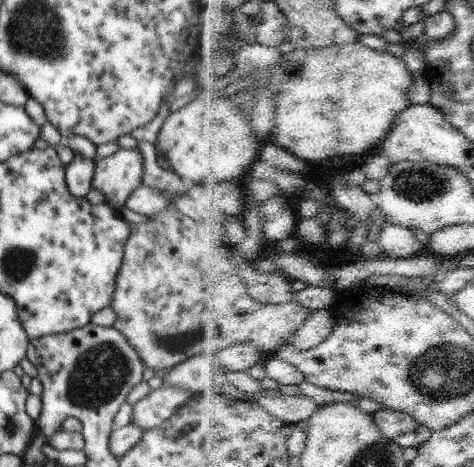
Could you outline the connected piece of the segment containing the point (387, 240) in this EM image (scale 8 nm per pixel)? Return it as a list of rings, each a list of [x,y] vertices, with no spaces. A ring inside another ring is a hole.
[[[389,222],[381,233],[378,243],[386,257],[394,260],[398,260],[398,258],[412,259],[429,246],[422,244],[422,240],[414,234],[411,227]]]

